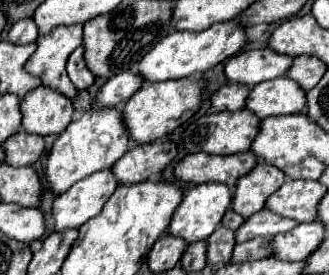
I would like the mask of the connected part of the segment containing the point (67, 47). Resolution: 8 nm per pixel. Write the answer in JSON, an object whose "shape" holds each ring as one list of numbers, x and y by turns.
{"shape":[[82,25,54,27,48,35,38,37,38,49,26,63,26,69,40,77,46,87,54,87,66,97,78,97,76,87,66,75,68,55,82,45]]}

